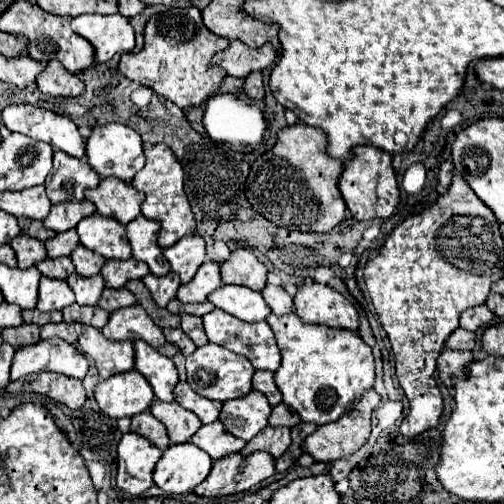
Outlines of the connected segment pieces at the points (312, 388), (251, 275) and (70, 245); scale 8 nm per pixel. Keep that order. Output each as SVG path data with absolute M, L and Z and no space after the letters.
M295 312L287 316L271 314L267 324L275 332L283 356L281 368L275 372L275 384L283 394L283 402L291 406L303 422L317 426L335 422L355 406L355 400L361 398L363 392L373 388L373 352L357 332L305 324Z
M239 248L221 264L221 278L225 284L241 284L261 292L267 284L267 268L251 250Z
M67 230L57 234L53 240L45 242L47 256L49 258L59 258L59 256L71 256L71 252L79 246L79 236L75 230Z

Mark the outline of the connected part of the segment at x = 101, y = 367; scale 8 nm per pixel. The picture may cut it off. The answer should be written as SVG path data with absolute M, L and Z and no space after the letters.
M83 326L77 346L83 354L95 360L99 376L103 380L113 374L127 372L135 364L133 342L111 342L101 334L101 330L93 326Z

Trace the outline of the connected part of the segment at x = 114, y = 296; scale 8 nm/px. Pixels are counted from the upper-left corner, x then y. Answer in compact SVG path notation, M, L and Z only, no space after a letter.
M105 288L101 298L99 298L99 306L105 310L105 312L115 312L119 308L125 308L125 306L133 306L135 304L135 296L127 290L127 288Z

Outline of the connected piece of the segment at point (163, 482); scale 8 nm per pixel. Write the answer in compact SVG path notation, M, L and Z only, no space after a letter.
M193 442L169 446L155 466L153 480L167 494L193 492L211 470L211 458Z

